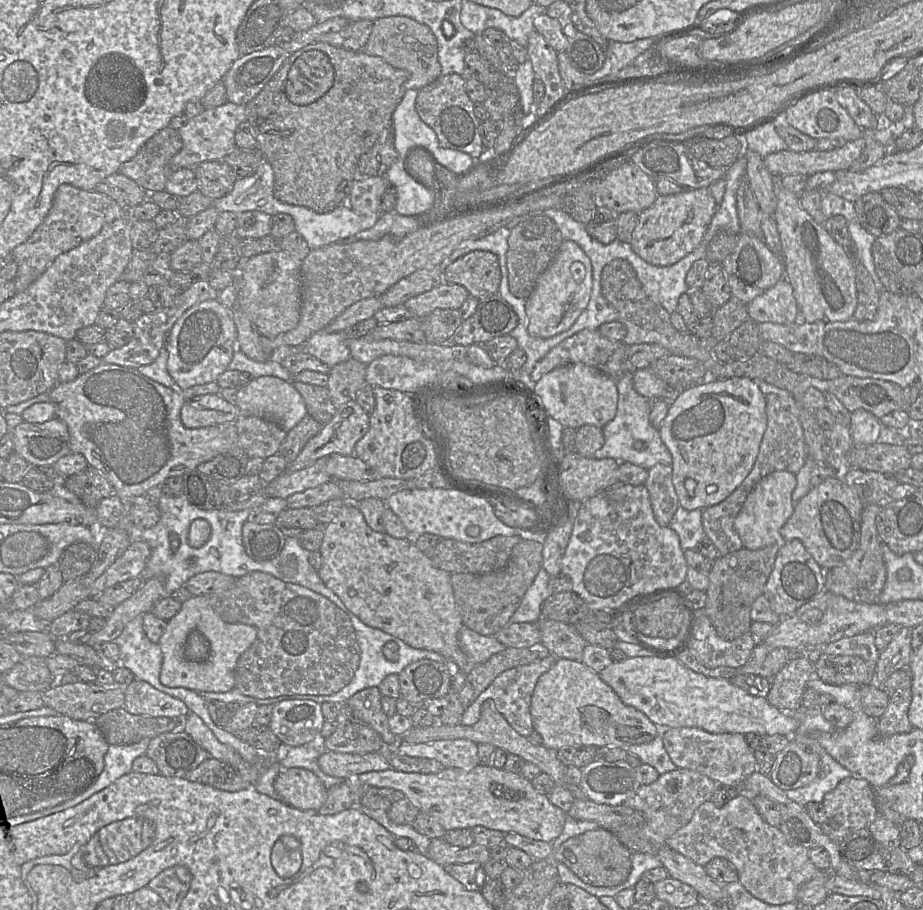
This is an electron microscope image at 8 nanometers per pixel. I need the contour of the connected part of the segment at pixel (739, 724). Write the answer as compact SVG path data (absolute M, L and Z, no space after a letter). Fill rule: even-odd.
M634 657L613 662L599 673L627 705L643 712L655 725L669 728L696 727L714 734L755 733L762 736L793 735L799 727L799 719L772 706L766 698L753 696L732 684L731 680L713 678L696 673L682 665L677 658Z

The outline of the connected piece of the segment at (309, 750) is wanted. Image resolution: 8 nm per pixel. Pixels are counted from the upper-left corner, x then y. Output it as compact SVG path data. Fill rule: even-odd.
M320 742L305 744L299 747L281 746L276 751L276 762L283 768L304 768L313 772L326 789L343 782L345 779L325 774L318 766L318 758L323 752Z

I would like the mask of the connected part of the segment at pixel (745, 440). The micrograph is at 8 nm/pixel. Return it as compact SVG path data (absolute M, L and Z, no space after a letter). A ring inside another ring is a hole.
M734 377L729 379L718 379L709 383L701 383L694 387L691 387L680 395L678 395L673 401L670 402L667 416L665 417L661 427L660 436L663 443L666 445L672 455L672 482L675 488L679 504L684 509L692 511L695 509L706 509L710 506L714 506L723 500L725 500L748 476L751 472L755 461L757 459L760 444L767 428L767 413L766 413L766 396L762 393L757 381L749 379L747 377ZM692 478L696 481L697 486L693 495L689 494L685 487L685 481Z

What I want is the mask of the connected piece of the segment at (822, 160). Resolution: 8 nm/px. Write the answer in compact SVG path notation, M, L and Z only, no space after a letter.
M865 138L846 142L842 147L831 151L812 150L794 152L783 150L763 158L771 175L805 174L811 176L823 171L846 171L859 158L866 146Z

